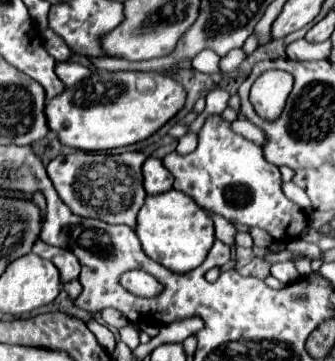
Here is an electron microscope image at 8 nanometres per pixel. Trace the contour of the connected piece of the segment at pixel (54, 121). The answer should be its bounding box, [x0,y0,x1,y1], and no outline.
[45,72,185,152]

